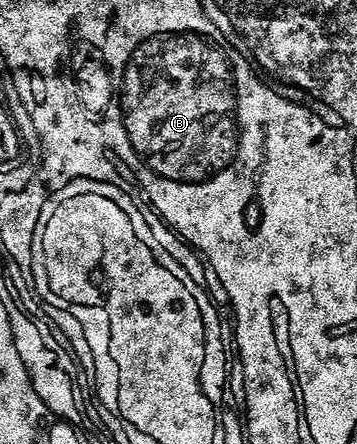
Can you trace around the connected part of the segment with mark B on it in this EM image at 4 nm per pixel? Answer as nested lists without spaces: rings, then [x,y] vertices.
[[[160,35],[157,39],[149,39],[142,43],[130,59],[126,69],[130,79],[126,79],[126,111],[130,115],[130,135],[134,135],[134,143],[138,143],[138,151],[162,171],[162,175],[170,175],[170,179],[202,179],[202,175],[210,175],[210,171],[218,171],[218,167],[226,167],[226,159],[230,159],[230,151],[234,151],[234,123],[230,123],[230,107],[238,107],[238,95],[230,95],[230,79],[234,69],[230,65],[227,52],[211,40],[191,35]]]

